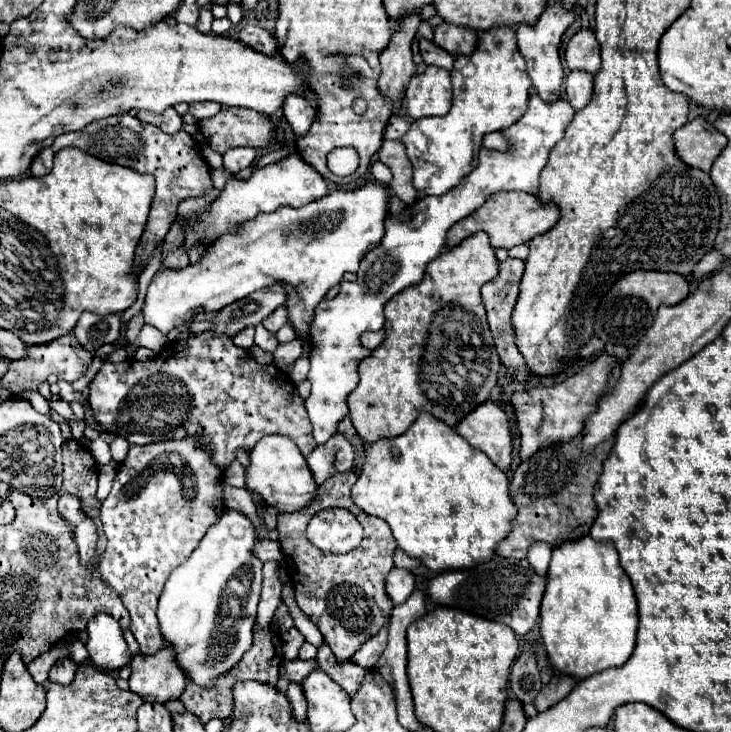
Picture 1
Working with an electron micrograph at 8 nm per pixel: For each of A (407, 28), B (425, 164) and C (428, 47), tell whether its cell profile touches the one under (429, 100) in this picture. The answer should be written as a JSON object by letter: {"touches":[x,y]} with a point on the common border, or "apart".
{"A":{"touches":[407,85]},"B":{"touches":[450,105]},"C":{"touches":[439,67]}}

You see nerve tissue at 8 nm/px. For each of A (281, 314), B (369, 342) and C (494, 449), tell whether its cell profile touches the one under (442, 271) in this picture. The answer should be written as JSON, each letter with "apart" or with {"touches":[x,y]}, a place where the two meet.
{"A":"apart","B":{"touches":[382,341]},"C":{"touches":[473,409]}}

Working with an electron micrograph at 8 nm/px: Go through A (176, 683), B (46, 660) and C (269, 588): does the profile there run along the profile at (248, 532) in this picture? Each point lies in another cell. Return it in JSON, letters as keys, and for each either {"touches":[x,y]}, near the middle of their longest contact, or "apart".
{"A":{"touches":[176,661]},"B":"apart","C":{"touches":[260,592]}}

